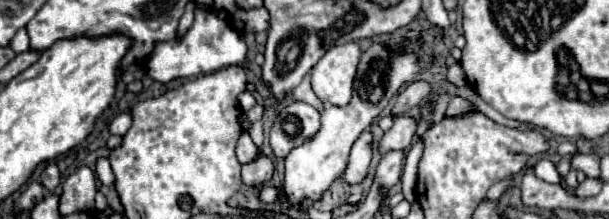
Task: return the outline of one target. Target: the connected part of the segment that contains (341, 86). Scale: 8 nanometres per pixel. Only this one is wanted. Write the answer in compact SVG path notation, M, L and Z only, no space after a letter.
M354 42L334 46L312 68L312 90L322 102L332 106L346 106L350 102L360 54Z

